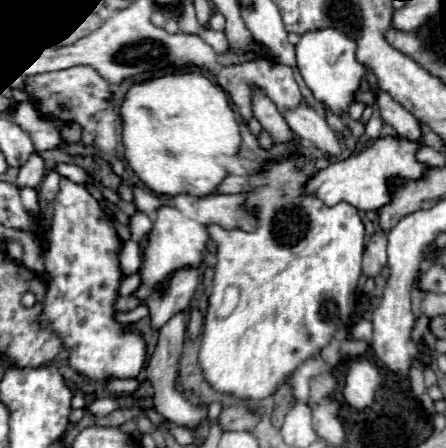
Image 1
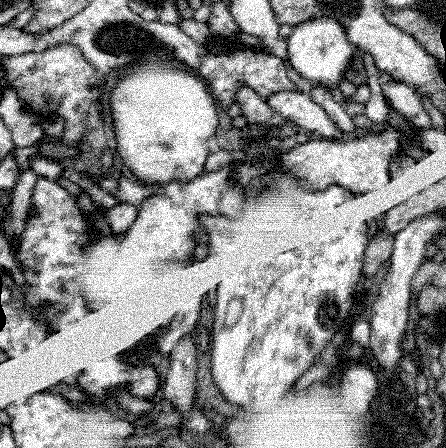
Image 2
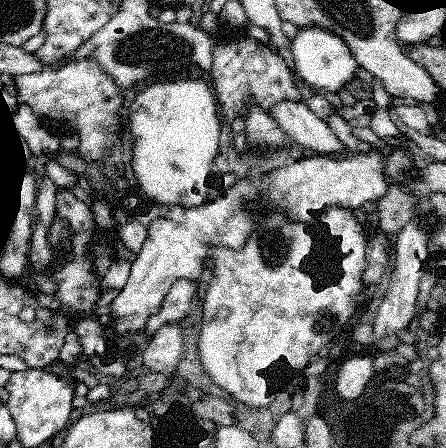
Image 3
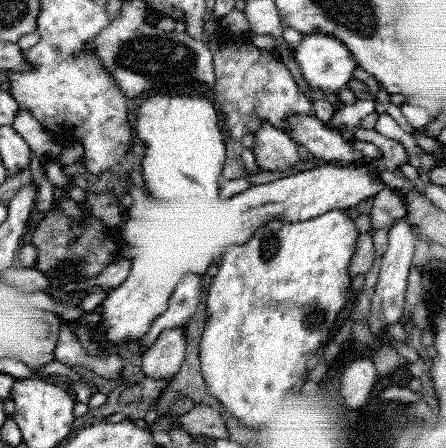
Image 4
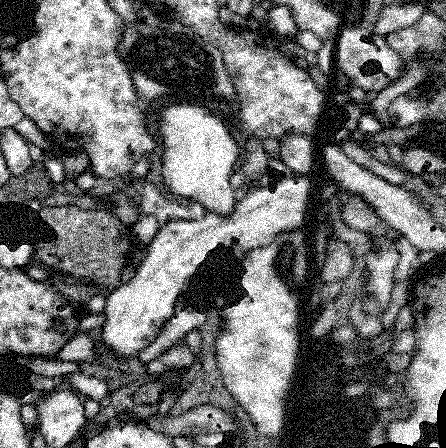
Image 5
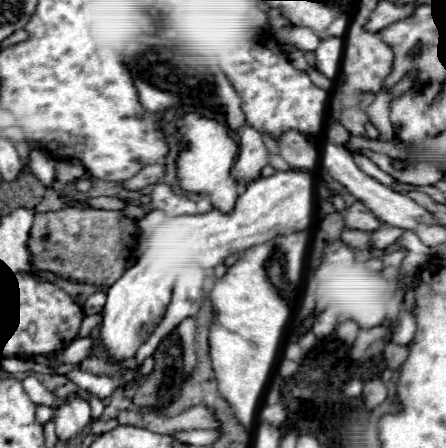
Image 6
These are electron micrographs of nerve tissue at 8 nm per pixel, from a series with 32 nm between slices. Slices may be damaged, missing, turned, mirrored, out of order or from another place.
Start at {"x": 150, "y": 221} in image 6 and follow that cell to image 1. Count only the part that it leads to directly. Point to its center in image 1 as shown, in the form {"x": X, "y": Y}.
{"x": 140, "y": 226}

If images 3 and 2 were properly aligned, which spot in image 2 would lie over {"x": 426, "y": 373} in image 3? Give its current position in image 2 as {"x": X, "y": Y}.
{"x": 430, "y": 392}

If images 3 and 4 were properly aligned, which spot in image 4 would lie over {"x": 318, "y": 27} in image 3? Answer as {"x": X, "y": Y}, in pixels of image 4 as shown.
{"x": 321, "y": 31}

